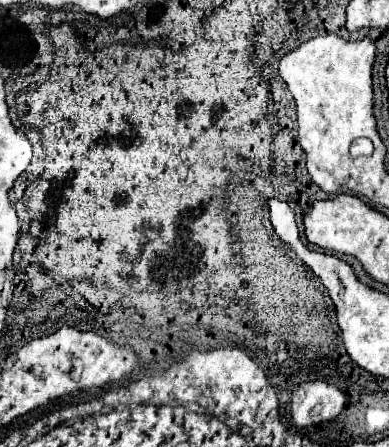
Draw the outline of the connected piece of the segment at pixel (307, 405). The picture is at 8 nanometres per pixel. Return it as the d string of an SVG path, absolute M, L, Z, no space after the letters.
M312 380L294 386L290 416L294 426L310 428L320 422L334 420L344 406L346 396L338 386L326 380Z

